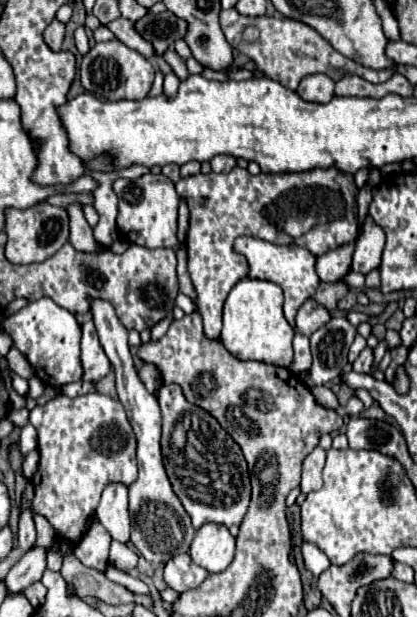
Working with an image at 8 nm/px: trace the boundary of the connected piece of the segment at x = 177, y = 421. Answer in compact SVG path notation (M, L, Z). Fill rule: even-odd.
M163 385L157 399L163 415L161 451L165 471L173 491L191 515L195 529L209 521L221 523L225 527L239 525L251 499L249 471L239 445L209 411L189 403L179 385Z

